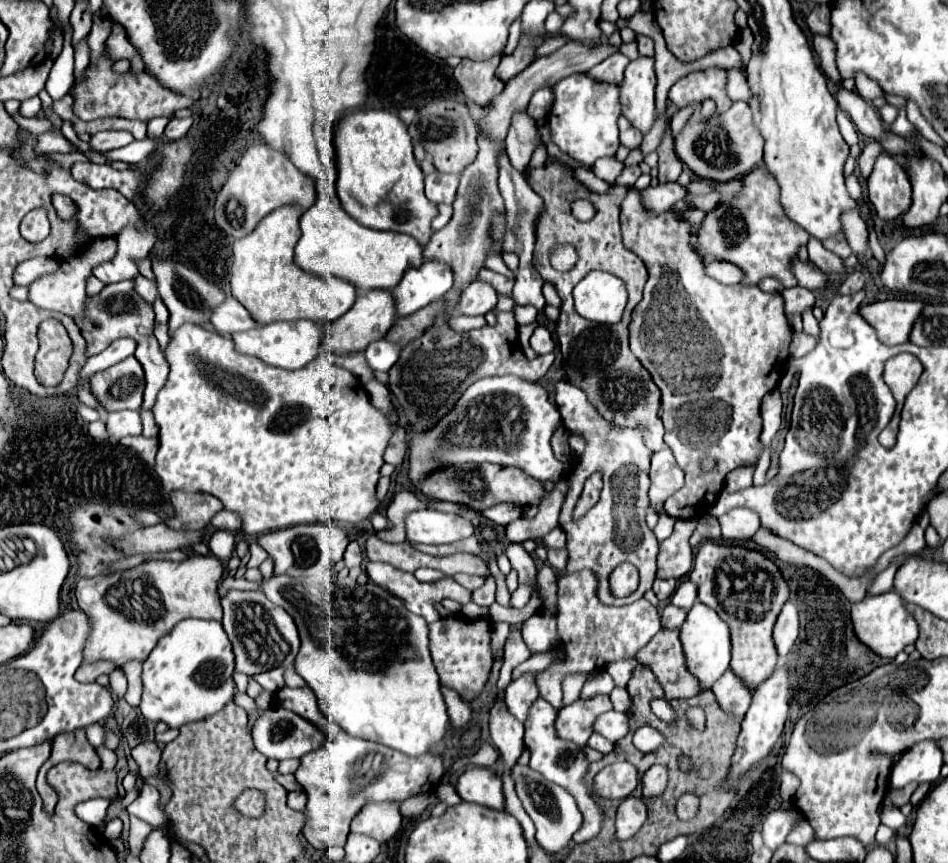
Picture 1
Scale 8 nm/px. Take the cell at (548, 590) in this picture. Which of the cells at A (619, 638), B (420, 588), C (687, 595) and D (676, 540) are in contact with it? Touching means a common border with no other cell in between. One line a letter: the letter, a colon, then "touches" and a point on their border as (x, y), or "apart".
A: touches (556, 594)
B: apart
C: apart
D: apart

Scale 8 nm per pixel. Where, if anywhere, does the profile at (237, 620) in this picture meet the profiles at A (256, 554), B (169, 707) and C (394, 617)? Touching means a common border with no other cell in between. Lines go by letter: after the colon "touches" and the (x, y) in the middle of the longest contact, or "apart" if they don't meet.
A: apart
B: touches (230, 643)
C: touches (289, 616)

